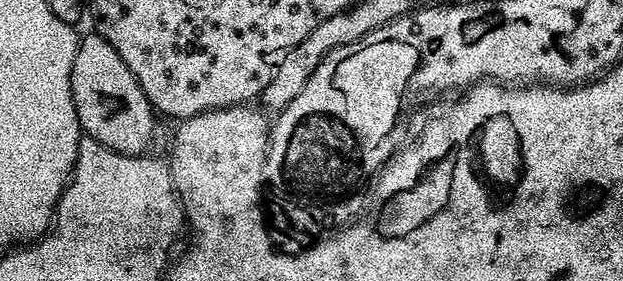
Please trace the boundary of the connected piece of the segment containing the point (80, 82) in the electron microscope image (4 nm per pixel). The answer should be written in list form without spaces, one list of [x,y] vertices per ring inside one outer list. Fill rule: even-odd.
[[[92,36],[80,38],[71,75],[73,102],[81,128],[92,140],[114,149],[116,153],[126,153],[128,157],[144,154],[153,137],[155,110],[149,104],[137,76],[130,71],[127,63],[123,63],[118,49],[104,37]]]

